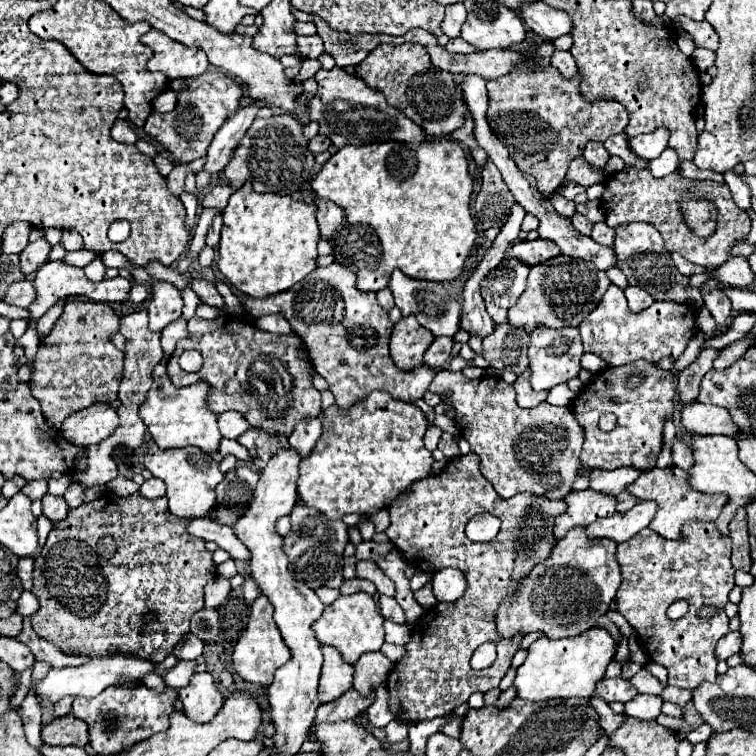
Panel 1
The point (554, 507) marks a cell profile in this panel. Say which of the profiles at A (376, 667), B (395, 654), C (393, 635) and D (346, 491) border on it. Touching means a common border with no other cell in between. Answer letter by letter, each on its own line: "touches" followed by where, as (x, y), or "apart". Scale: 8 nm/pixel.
A: touches (388, 673)
B: touches (403, 657)
C: touches (410, 636)
D: touches (415, 481)

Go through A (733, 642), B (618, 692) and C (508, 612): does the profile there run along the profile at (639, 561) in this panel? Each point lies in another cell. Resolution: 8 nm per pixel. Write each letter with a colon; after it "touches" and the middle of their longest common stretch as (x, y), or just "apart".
A: touches (716, 644)
B: apart
C: touches (619, 570)

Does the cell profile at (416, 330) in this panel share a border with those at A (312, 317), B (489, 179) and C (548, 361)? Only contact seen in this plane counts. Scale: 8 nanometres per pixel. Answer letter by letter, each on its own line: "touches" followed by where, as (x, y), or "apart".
A: touches (393, 360)
B: apart
C: apart

